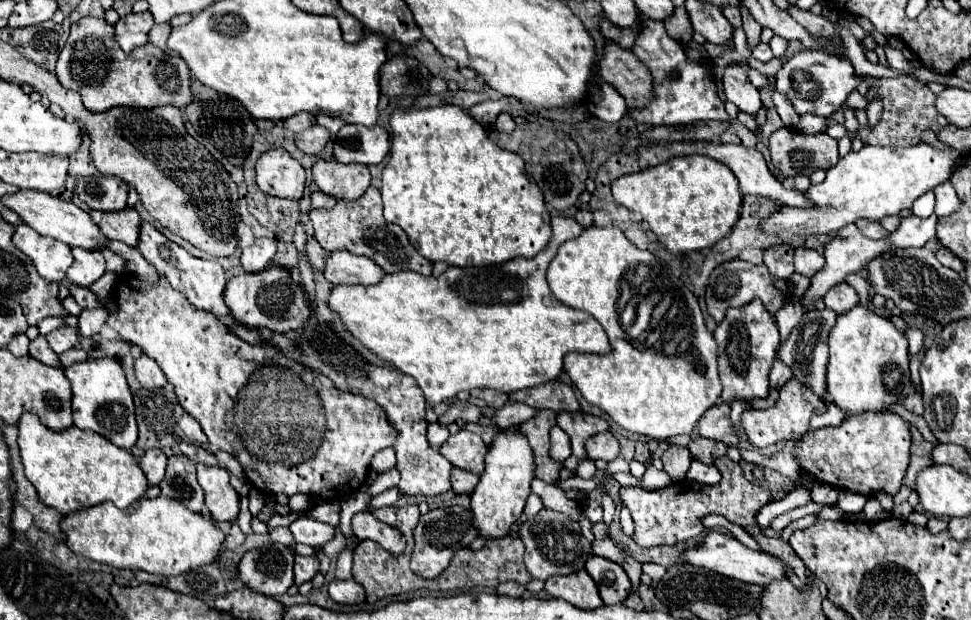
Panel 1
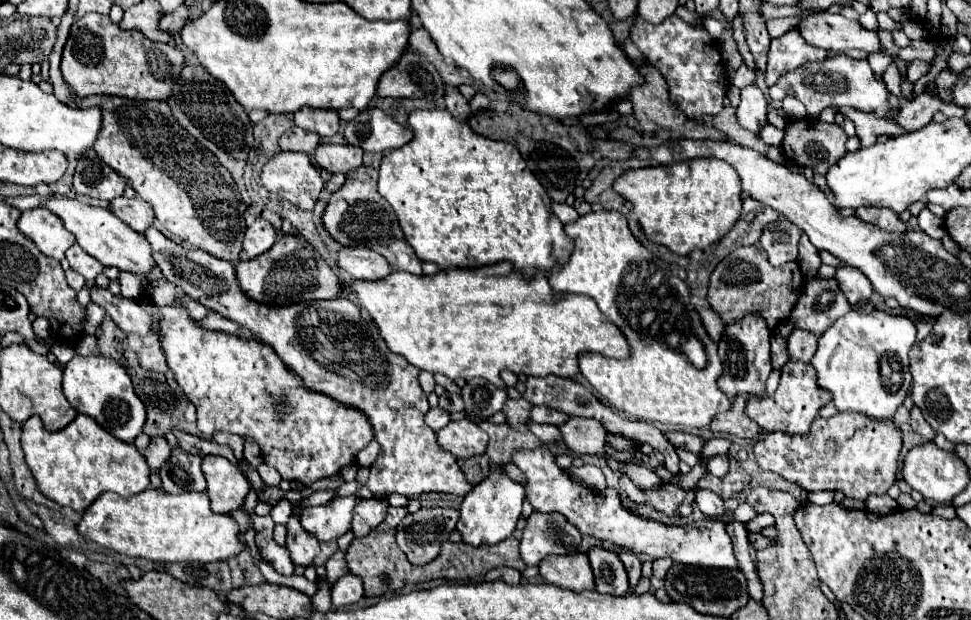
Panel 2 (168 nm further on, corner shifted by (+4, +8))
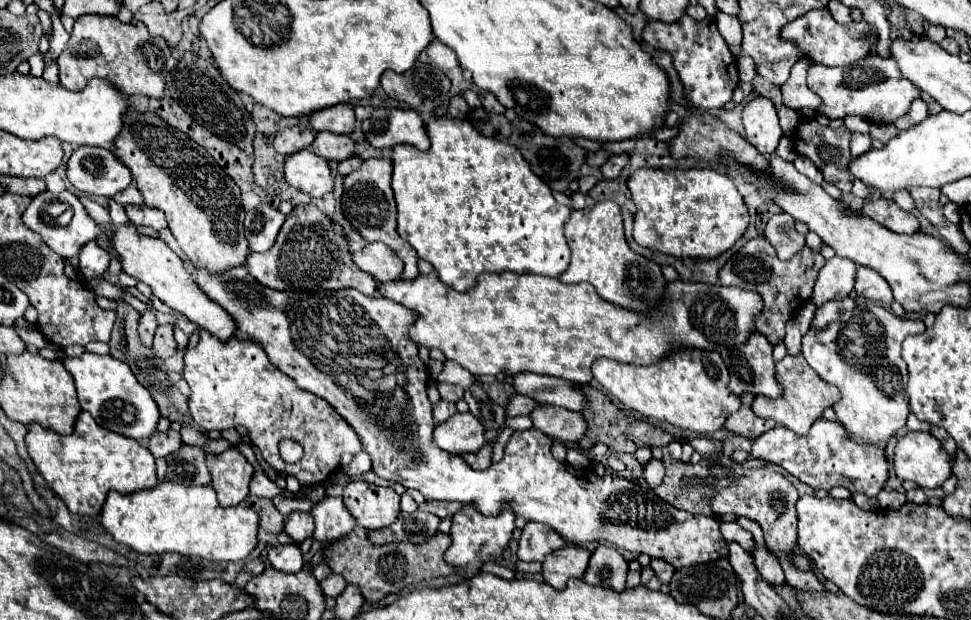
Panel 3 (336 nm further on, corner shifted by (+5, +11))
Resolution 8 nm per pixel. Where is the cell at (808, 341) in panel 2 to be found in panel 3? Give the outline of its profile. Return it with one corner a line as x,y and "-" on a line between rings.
849,297
849,299
843,299
843,301
829,301
829,303
825,303
823,307
819,307
819,309
815,311
815,317
813,317
813,321
811,321
811,329
815,329
815,331
825,329
825,327
831,325
833,321
837,321
841,313
853,311
855,307
855,300
851,299
851,297

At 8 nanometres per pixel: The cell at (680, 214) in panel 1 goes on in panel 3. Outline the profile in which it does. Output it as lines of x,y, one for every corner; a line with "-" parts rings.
637,169
627,187
637,205
633,239
679,259
713,259
731,249
749,225
749,213
735,183
715,169

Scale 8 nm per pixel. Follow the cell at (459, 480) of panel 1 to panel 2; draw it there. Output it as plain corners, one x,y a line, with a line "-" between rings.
488,454
474,456
474,458
468,458
468,460
458,460
458,466
462,468
464,476
472,484
478,484
478,482
486,480
488,474
490,474
490,458
488,458

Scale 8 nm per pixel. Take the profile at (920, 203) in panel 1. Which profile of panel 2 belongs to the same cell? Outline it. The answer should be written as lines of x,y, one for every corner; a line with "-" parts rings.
924,208
919,213
917,220
920,228
923,229
923,231
931,238
940,240
947,234
943,219
937,219
937,217
928,208

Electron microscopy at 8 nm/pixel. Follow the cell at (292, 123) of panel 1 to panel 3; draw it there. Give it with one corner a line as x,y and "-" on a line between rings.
341,103
337,107
327,107
325,111
315,111
309,115
309,127
313,131
331,131
349,135
355,127
355,115
351,103

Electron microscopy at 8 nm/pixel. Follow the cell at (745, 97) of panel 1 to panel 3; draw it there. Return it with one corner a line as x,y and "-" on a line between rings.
757,95
743,107
743,127
747,141
765,157
777,149
779,137
783,135
775,107
763,95

